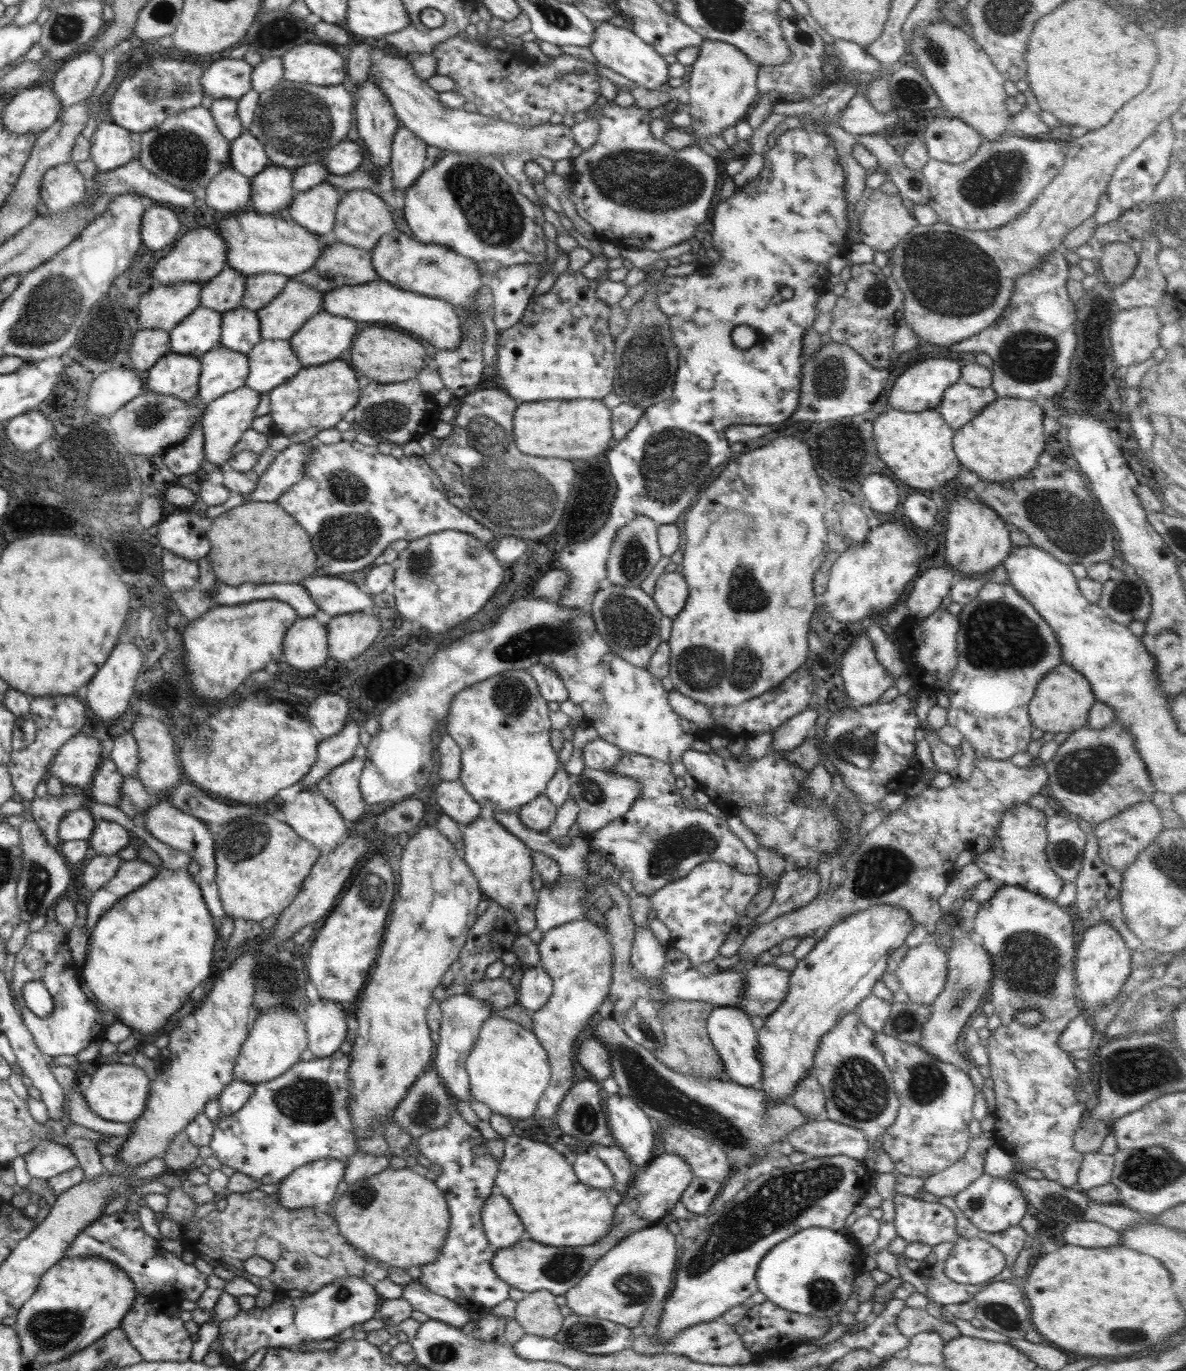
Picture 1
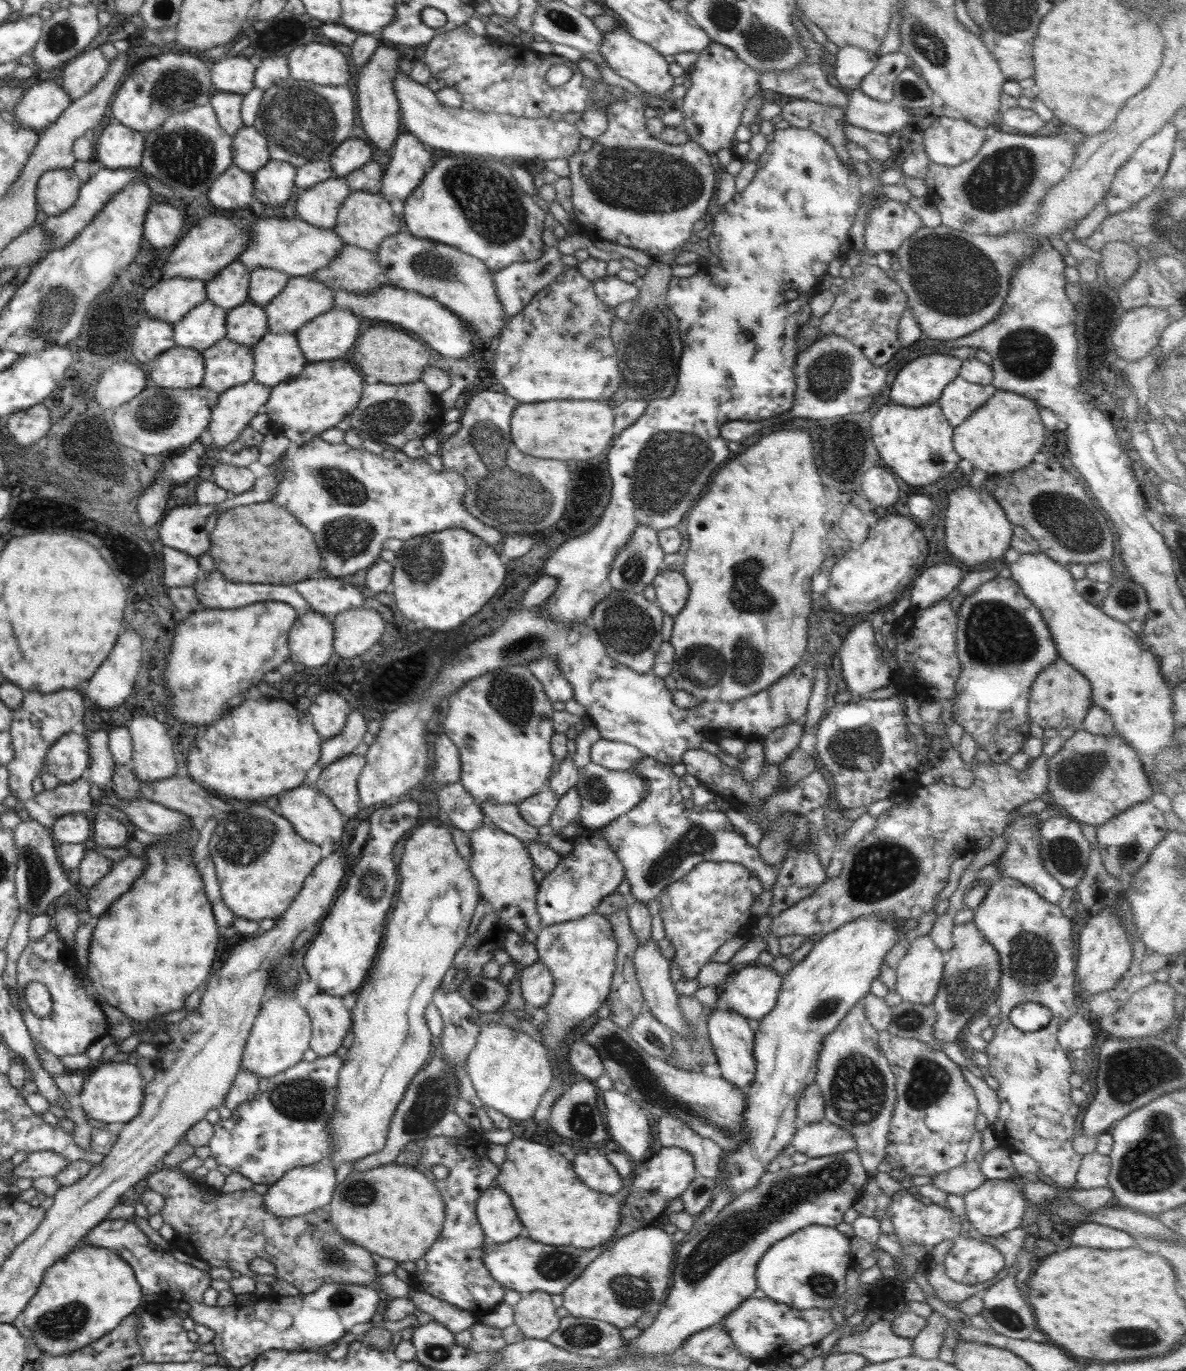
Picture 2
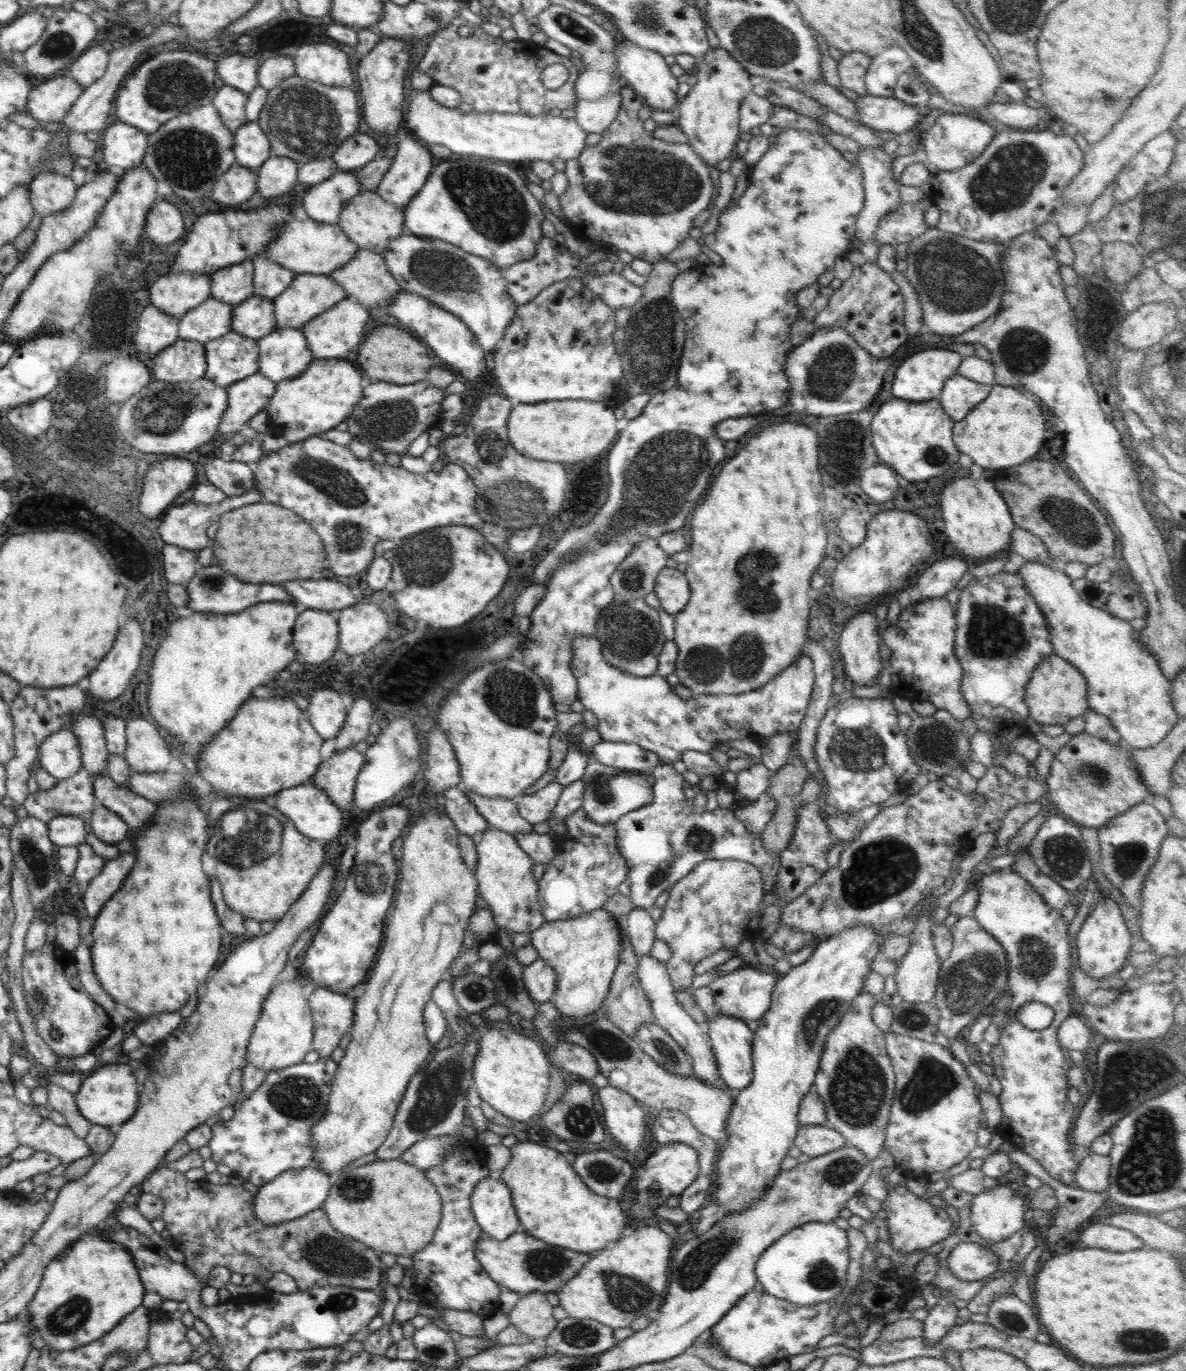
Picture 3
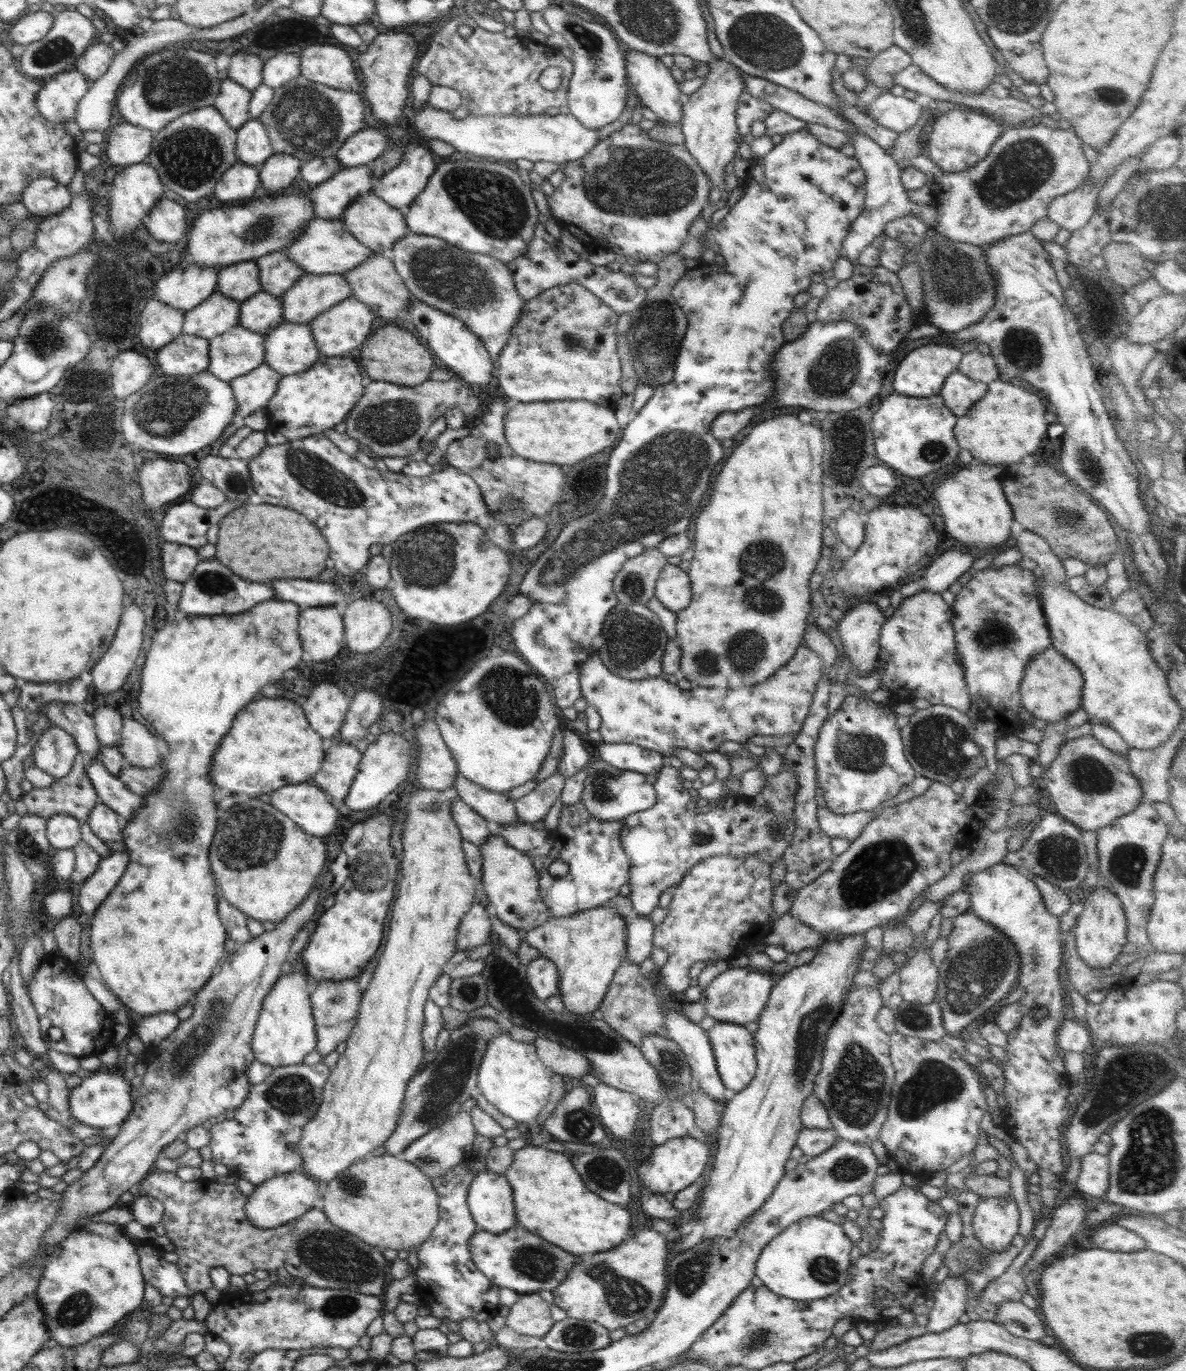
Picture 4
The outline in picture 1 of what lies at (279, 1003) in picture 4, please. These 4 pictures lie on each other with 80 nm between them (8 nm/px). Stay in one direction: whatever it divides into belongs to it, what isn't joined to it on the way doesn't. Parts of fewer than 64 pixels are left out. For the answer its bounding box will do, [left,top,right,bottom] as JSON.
[233,1005,308,1085]

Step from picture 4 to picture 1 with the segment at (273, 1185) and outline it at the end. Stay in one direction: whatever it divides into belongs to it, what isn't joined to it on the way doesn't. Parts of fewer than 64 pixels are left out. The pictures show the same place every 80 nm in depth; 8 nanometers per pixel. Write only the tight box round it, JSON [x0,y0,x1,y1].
[279,1158,346,1210]

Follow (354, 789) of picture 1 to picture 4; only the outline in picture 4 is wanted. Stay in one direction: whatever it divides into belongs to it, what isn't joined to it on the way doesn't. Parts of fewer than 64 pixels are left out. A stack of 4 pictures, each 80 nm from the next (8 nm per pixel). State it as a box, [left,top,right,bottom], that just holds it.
[310,735,362,807]

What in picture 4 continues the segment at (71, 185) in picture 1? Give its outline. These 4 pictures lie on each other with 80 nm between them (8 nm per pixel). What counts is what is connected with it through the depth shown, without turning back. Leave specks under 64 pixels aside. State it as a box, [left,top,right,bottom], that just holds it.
[21,178,72,219]

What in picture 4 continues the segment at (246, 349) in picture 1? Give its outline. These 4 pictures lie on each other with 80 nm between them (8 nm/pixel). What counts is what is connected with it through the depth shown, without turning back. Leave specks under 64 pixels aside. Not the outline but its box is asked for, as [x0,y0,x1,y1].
[238,291,284,337]

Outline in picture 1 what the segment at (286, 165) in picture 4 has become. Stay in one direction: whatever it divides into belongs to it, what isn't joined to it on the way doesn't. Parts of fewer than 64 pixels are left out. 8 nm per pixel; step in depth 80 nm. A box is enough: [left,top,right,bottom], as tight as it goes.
[251,164,293,215]

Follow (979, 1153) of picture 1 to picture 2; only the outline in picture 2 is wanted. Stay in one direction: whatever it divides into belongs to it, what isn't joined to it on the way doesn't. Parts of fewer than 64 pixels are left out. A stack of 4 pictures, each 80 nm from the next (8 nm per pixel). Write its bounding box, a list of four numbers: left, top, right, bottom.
[931,1161,986,1196]

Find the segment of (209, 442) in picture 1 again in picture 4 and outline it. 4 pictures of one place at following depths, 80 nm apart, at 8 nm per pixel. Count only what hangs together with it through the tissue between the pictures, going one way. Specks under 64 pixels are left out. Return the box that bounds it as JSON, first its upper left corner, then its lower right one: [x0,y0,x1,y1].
[229,363,279,424]

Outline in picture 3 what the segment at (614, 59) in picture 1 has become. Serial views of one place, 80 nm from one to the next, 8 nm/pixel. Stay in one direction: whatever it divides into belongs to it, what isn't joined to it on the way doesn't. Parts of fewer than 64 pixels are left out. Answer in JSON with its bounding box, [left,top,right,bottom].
[614,35,679,112]

